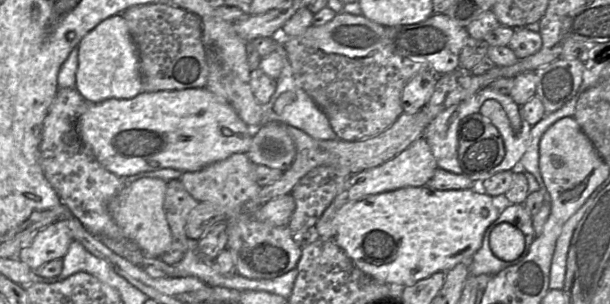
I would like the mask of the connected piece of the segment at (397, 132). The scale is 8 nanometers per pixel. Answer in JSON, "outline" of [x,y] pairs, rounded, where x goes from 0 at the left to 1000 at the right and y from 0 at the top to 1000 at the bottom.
{"outline":[[[693,365],[679,375],[659,372],[652,391],[631,431],[615,451],[590,464],[521,461],[498,431],[477,411],[469,411],[469,428],[485,484],[485,513],[477,546],[464,563],[452,599],[428,615],[423,638],[403,668],[405,691],[421,691],[425,681],[461,641],[477,638],[482,615],[511,556],[521,546],[569,549],[572,576],[585,572],[600,556],[613,553],[644,523],[693,441],[703,411],[702,382]]]}

